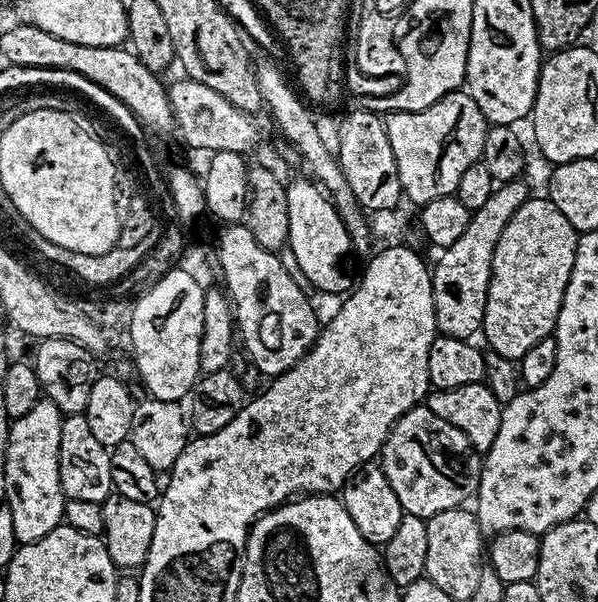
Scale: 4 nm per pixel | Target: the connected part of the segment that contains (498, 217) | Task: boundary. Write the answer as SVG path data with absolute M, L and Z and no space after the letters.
M519 178L510 180L507 184L498 184L488 202L473 209L468 230L464 230L464 234L460 234L460 238L456 238L452 246L441 249L439 256L442 257L439 258L438 265L433 265L432 268L436 326L441 335L457 340L470 340L481 333L496 242L500 242L500 234L504 234L508 218L512 218L517 208L524 206L524 202L532 196L524 181L525 179Z

